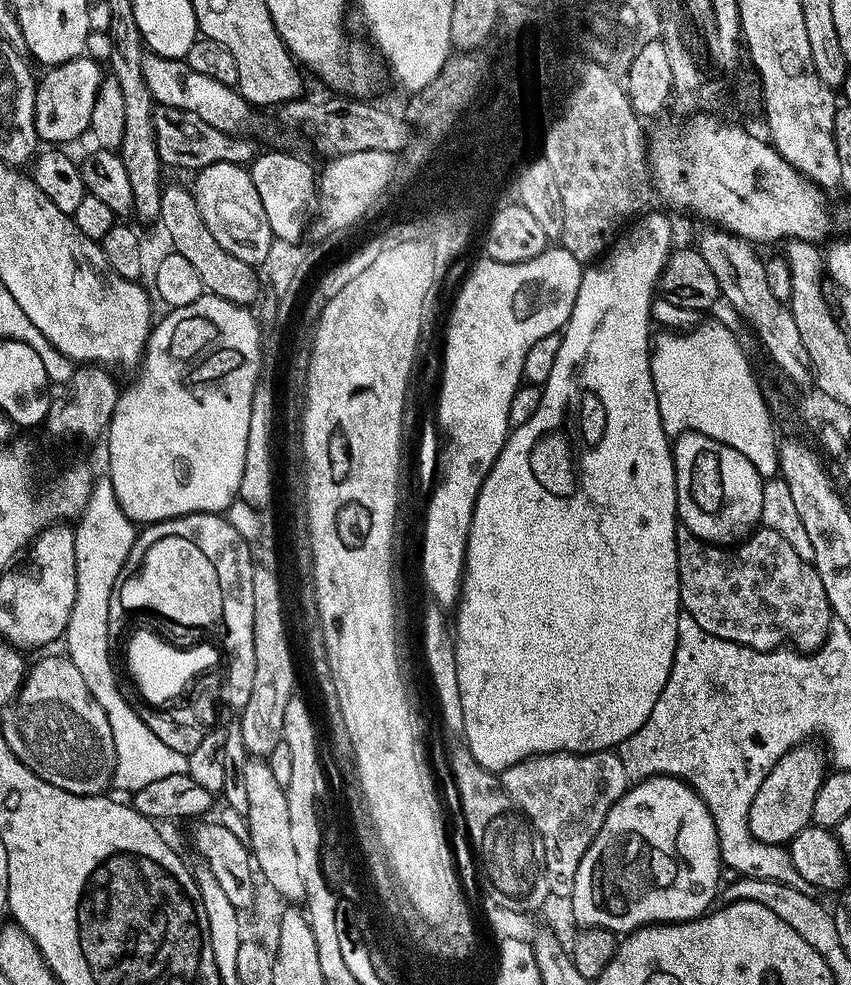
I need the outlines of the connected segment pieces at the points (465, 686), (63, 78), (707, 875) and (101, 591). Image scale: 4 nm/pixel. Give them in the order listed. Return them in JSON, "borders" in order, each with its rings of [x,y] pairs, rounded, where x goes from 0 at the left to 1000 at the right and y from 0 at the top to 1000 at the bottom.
{"borders":[[[[766,218],[751,220],[725,243],[713,259],[687,275],[675,319],[660,338],[663,346],[651,380],[646,380],[646,388],[638,391],[636,411],[617,431],[598,442],[580,477],[576,477],[566,493],[566,502],[562,502],[550,547],[545,596],[535,622],[533,653],[546,725],[543,747],[550,750],[546,751],[548,758],[573,784],[591,786],[599,778],[622,772],[625,768],[645,768],[652,763],[690,768],[693,763],[727,760],[741,747],[750,745],[750,741],[759,737],[764,725],[769,725],[769,717],[792,676],[801,618],[794,553],[799,515],[794,496],[794,464],[773,416],[773,400],[769,396],[766,383],[766,308],[773,305],[776,280],[790,261],[792,247],[788,225],[780,219]]],[[[95,59],[85,61],[81,65],[65,66],[46,82],[42,90],[42,131],[47,137],[48,143],[56,148],[80,148],[75,146],[85,146],[88,142],[94,142],[105,137],[108,129],[108,121],[110,120],[110,108],[115,104],[115,95],[118,88],[125,80],[125,73],[116,64],[105,59]]],[[[771,788],[769,791],[753,792],[746,798],[739,799],[738,805],[717,822],[698,859],[693,859],[689,871],[684,871],[684,879],[679,879],[679,891],[675,895],[672,909],[677,936],[686,942],[711,942],[714,946],[741,948],[752,942],[765,942],[773,938],[805,938],[812,934],[820,934],[838,925],[837,917],[840,916],[841,910],[844,914],[844,907],[848,902],[846,881],[848,882],[846,848],[843,846],[843,839],[833,824],[832,816],[803,792],[787,788]]],[[[121,486],[109,490],[106,510],[87,536],[92,566],[92,607],[87,611],[87,623],[80,637],[78,665],[87,672],[87,676],[92,676],[96,688],[101,688],[101,696],[106,696],[106,705],[110,705],[115,717],[125,721],[125,729],[129,729],[137,780],[212,780],[221,768],[210,758],[190,753],[190,749],[186,749],[176,737],[168,735],[167,729],[150,716],[143,694],[141,698],[136,691],[139,682],[132,669],[129,615],[147,584],[146,576],[155,569],[155,555],[162,547],[162,536],[153,526],[148,526],[143,514],[139,514],[130,486]]]]}

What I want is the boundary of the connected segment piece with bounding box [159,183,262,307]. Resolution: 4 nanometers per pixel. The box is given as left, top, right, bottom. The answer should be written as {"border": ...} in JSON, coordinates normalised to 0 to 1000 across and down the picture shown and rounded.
{"border":[[[199,186],[190,197],[190,217],[187,226],[200,234],[204,241],[207,258],[221,263],[235,279],[239,291],[250,301],[275,307],[282,312],[296,311],[296,308],[307,304],[304,292],[308,291],[307,281],[300,271],[275,262],[247,238],[247,229],[242,229],[242,221],[237,221],[237,213],[233,213],[229,198],[221,195],[212,187]]]}

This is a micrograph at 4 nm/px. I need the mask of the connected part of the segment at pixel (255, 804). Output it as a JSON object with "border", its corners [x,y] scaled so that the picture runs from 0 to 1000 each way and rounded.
{"border":[[[293,771],[289,778],[289,791],[294,809],[294,822],[289,829],[289,836],[291,836],[289,853],[294,858],[295,872],[309,896],[311,893],[331,913],[338,914],[334,916],[361,915],[360,901],[355,895],[354,880],[350,879],[350,868],[345,861],[338,805],[331,798],[327,798],[314,771]]]}

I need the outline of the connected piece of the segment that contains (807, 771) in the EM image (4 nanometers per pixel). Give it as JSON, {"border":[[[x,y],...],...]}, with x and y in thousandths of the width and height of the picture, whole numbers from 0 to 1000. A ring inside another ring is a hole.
{"border":[[[946,755],[932,760],[914,774],[900,794],[895,795],[886,818],[881,818],[879,831],[884,850],[888,853],[898,857],[926,859],[945,848],[945,844],[955,836],[957,818],[971,791],[971,772],[961,760],[952,758]]]}

